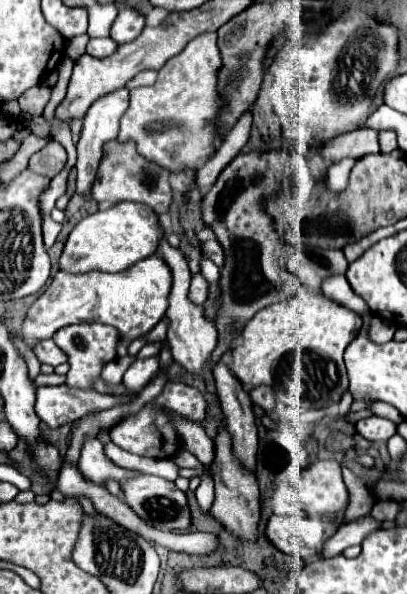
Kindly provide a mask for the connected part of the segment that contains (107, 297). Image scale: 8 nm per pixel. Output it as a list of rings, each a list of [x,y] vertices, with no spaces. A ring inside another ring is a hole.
[[[151,255],[129,269],[121,273],[87,273],[87,275],[73,275],[59,271],[47,291],[31,305],[21,329],[19,337],[23,343],[33,349],[37,343],[39,349],[35,349],[35,355],[41,363],[47,365],[61,365],[67,363],[67,355],[53,343],[45,341],[53,337],[55,331],[67,325],[75,323],[107,323],[113,325],[119,331],[119,345],[127,347],[133,339],[139,339],[139,335],[147,335],[165,315],[167,311],[167,297],[171,289],[171,273],[167,273],[167,265],[159,261],[157,255]]]

